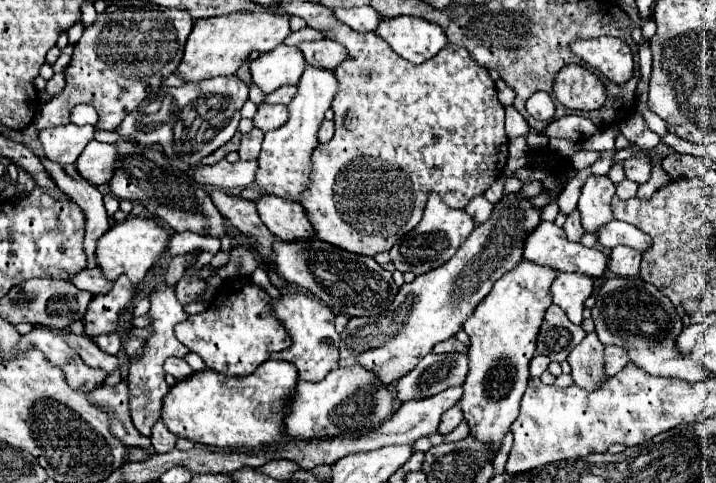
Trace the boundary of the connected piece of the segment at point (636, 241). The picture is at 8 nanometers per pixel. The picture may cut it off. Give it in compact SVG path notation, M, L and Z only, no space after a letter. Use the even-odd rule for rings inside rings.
M610 220L606 226L600 226L598 242L606 248L614 248L618 244L624 244L624 246L630 246L630 248L644 252L646 246L650 244L650 236L628 222Z

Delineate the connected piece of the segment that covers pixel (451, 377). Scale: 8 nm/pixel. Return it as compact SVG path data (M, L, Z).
M454 352L454 354L426 354L414 370L404 374L398 384L396 392L402 402L410 398L428 398L452 386L462 386L468 374L468 354Z

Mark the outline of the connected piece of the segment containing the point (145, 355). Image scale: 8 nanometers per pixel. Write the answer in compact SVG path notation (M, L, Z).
M166 272L160 274L156 286L148 292L148 300L150 300L150 310L148 310L148 318L150 318L150 330L152 334L146 338L144 342L144 350L140 354L140 358L132 358L130 366L128 366L128 386L130 386L130 414L132 414L132 422L138 428L140 434L150 436L150 430L154 426L154 422L160 418L160 410L162 410L162 400L168 394L168 384L164 380L164 360L170 356L176 358L184 358L190 350L186 350L186 346L182 346L182 342L178 342L176 334L174 334L174 326L184 322L186 318L190 318L190 314L184 312L182 304L178 302L176 294L174 294L174 286L168 286L164 282Z

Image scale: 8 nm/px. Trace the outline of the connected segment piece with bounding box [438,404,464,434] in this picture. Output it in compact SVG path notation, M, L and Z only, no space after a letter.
M454 404L450 410L446 410L444 414L442 414L442 422L440 422L440 428L438 428L438 432L442 432L442 434L448 434L448 432L452 432L460 422L462 422L462 410L460 410L460 406L458 404Z

